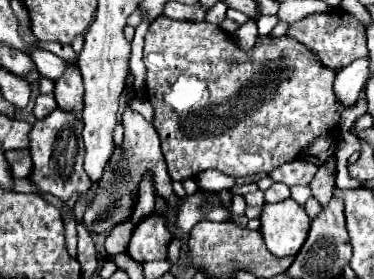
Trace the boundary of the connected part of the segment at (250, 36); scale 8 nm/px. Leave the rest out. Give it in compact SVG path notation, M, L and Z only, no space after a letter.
M248 20L246 24L242 24L234 34L232 34L234 42L242 48L242 50L248 50L254 46L256 38L258 38L258 30L256 30L256 20Z

